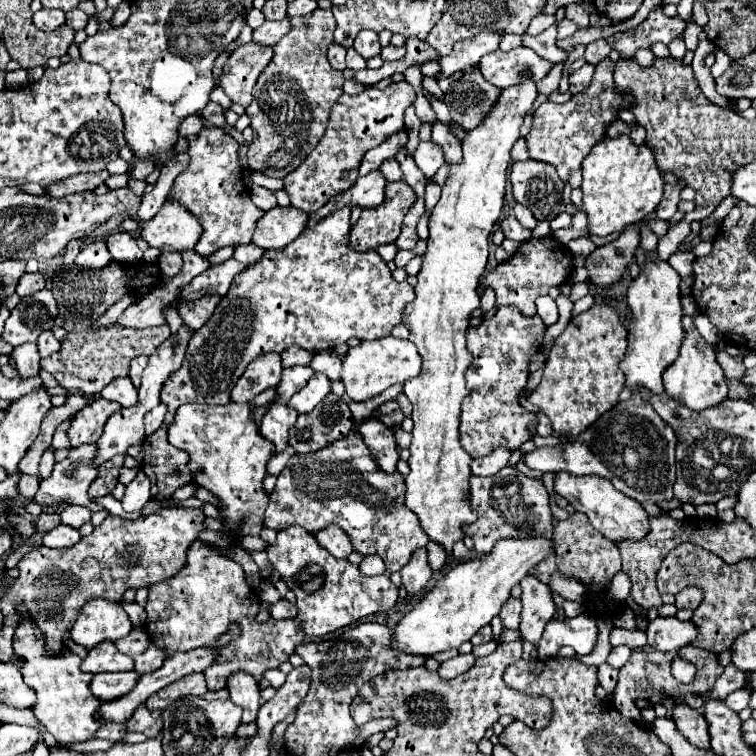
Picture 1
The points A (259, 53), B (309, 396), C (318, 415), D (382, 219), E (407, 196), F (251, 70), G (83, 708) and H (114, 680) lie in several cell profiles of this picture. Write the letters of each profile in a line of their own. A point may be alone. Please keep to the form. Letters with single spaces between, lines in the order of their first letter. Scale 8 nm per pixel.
A F
B
C
D E
G
H

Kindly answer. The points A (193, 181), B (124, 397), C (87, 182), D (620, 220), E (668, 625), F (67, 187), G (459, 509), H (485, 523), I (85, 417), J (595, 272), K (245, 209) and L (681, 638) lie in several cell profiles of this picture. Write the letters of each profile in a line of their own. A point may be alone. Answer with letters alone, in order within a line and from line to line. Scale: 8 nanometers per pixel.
A K
B
C F
D
E L
G
H
I
J

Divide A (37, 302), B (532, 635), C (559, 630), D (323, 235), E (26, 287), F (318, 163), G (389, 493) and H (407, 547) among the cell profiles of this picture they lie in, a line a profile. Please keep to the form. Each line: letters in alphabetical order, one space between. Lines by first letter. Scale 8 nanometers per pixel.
A
B
C
D
E
F
G H

